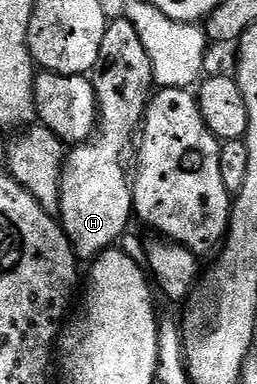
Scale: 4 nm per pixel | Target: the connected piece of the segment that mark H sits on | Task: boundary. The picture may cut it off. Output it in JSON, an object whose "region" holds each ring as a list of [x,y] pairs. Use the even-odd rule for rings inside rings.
{"region":[[[126,17],[112,18],[107,21],[106,31],[104,32],[104,41],[100,43],[100,56],[96,56],[96,64],[92,71],[92,81],[94,83],[94,95],[98,101],[98,125],[96,133],[89,140],[77,143],[73,147],[74,150],[65,155],[62,163],[62,191],[60,192],[60,200],[58,201],[57,213],[60,215],[62,230],[68,236],[71,246],[74,247],[75,254],[82,260],[93,260],[98,255],[104,253],[106,250],[111,249],[115,245],[114,242],[126,230],[126,225],[129,224],[130,218],[132,222],[132,215],[134,214],[134,192],[132,189],[131,179],[126,178],[126,166],[122,161],[126,158],[126,149],[130,146],[130,137],[139,133],[142,118],[146,114],[146,105],[150,103],[152,97],[152,87],[155,85],[154,73],[152,72],[152,60],[148,60],[148,52],[144,52],[144,44],[140,40],[140,36],[136,33],[136,28],[132,28],[132,24]]]}

